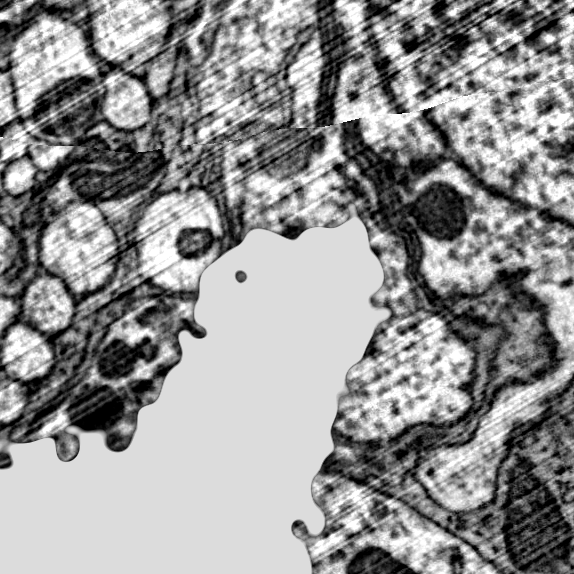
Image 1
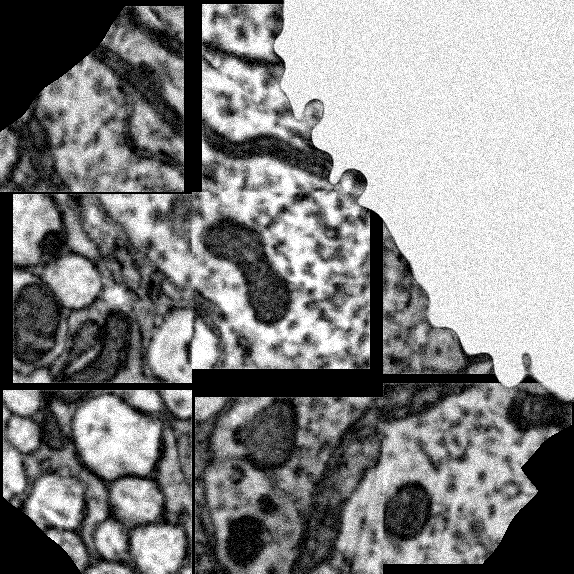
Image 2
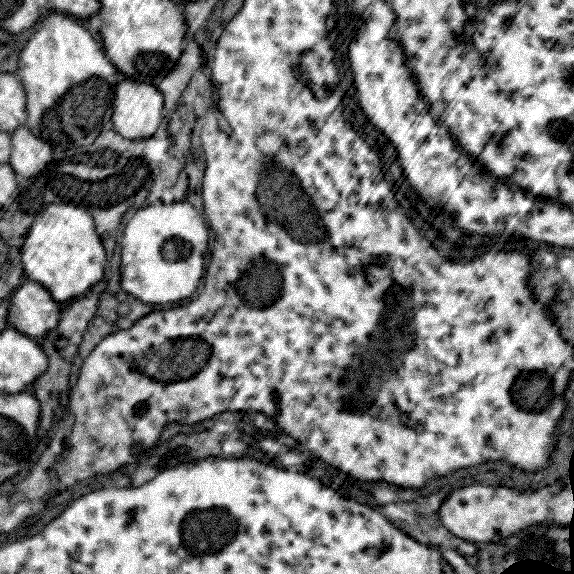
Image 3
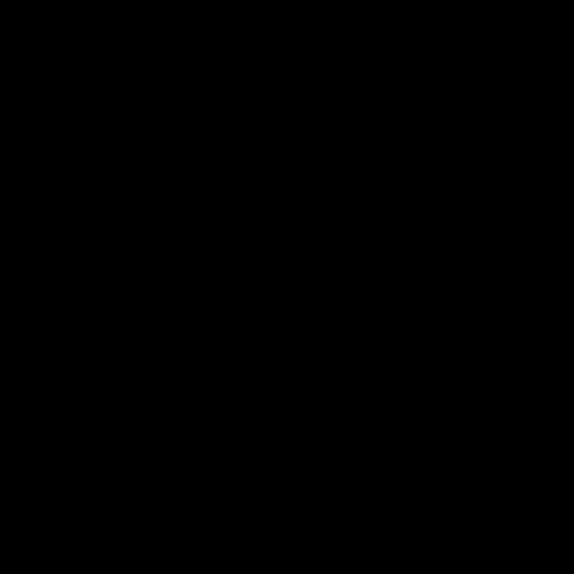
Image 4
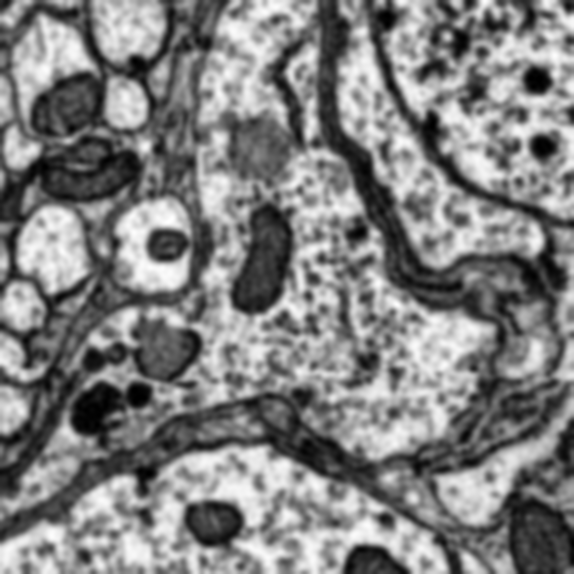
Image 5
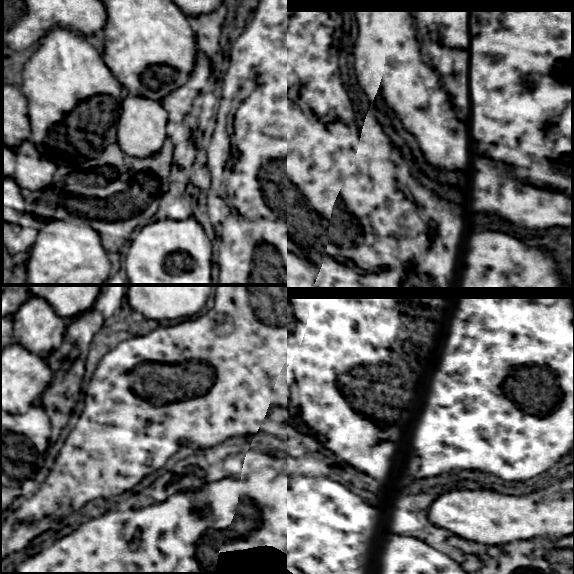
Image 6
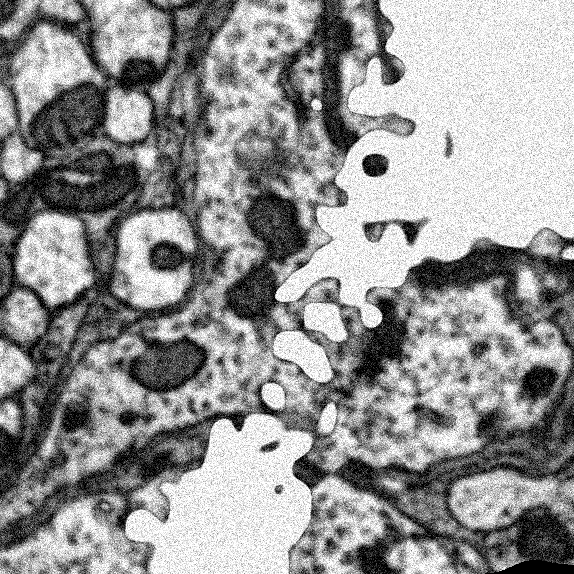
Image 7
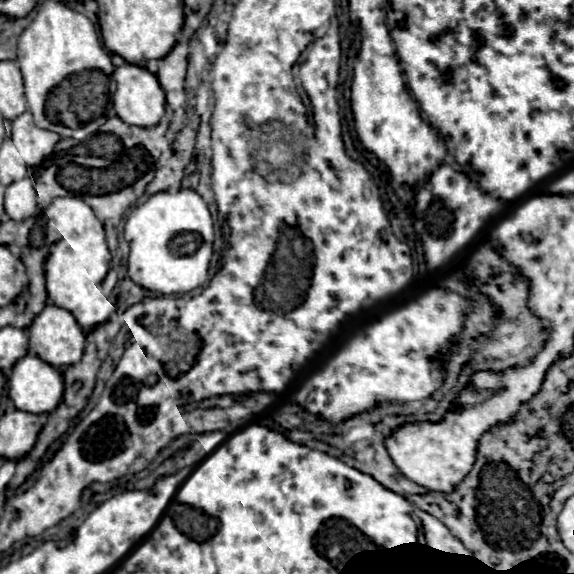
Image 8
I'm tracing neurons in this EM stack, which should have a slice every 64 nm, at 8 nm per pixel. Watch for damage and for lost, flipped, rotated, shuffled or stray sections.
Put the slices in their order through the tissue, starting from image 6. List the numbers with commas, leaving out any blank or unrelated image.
6, 3, 7, 2, 5, 8, 1

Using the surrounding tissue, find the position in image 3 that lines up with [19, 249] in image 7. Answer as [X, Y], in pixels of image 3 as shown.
[30, 241]

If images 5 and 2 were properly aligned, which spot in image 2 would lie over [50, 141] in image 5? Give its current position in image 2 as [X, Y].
[47, 359]

